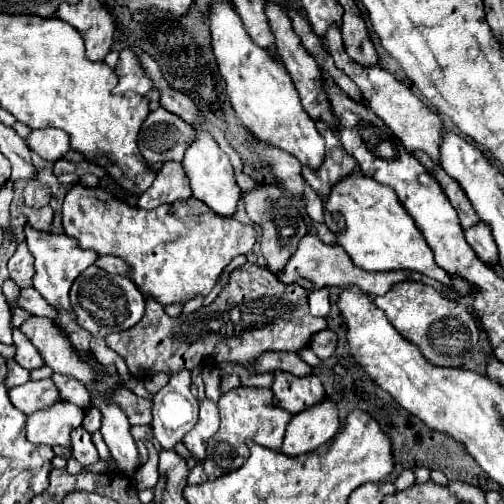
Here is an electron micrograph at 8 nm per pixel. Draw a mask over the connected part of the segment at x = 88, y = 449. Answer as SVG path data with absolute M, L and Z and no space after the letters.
M76 428L72 432L72 456L82 464L82 466L90 466L94 462L98 462L98 450L92 444L92 436L90 432L86 432L84 428Z

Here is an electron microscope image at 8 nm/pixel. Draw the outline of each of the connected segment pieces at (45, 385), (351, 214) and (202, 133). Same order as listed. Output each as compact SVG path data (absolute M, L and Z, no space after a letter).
M40 380L10 388L10 400L24 414L32 414L50 408L52 404L58 404L62 398L52 380Z
M358 170L352 176L344 176L336 188L326 198L326 210L332 212L334 220L344 220L344 230L340 230L338 244L350 254L350 258L368 272L378 270L414 270L428 278L434 278L448 286L448 272L444 272L436 262L434 254L424 240L422 232L416 228L412 216L400 204L392 188L378 184L370 176L362 176Z
M192 122L192 130L194 130L194 140L188 146L184 160L182 160L182 168L184 168L184 174L188 174L192 194L198 200L202 200L208 208L212 208L216 214L232 216L236 210L236 202L240 198L240 188L236 184L230 160L220 150L220 146L216 144L214 136L208 132L204 122Z

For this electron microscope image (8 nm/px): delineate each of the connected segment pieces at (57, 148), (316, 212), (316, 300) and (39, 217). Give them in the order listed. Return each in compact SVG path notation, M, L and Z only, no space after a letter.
M58 128L32 130L26 142L30 150L34 150L40 158L50 162L60 160L70 150L70 136L66 132L60 132Z
M308 184L304 188L304 196L308 196L308 200L306 200L306 214L314 222L324 222L324 206L322 206L322 200L316 196L316 192Z
M320 288L320 290L314 290L310 296L308 296L308 302L310 302L310 312L312 316L328 316L328 310L330 310L330 300L328 300L328 290Z
M44 206L44 208L24 208L24 214L26 214L26 220L28 224L34 228L34 230L40 230L40 232L50 232L50 226L52 226L52 208L50 206Z

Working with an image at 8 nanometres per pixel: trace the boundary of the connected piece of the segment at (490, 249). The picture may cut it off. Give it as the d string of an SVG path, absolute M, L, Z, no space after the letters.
M478 222L472 228L466 228L464 236L466 236L466 242L472 246L472 250L480 256L482 262L494 264L498 260L498 248L496 248L492 230L488 228L488 224Z

